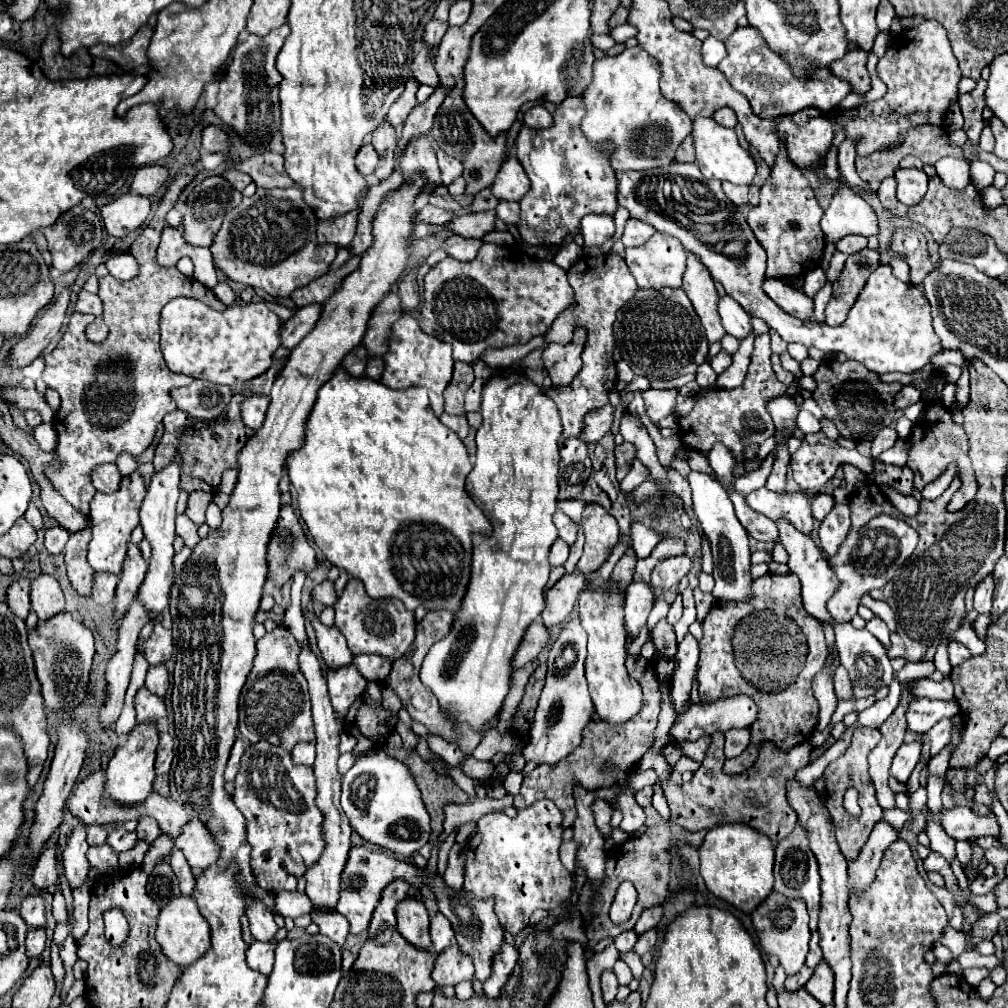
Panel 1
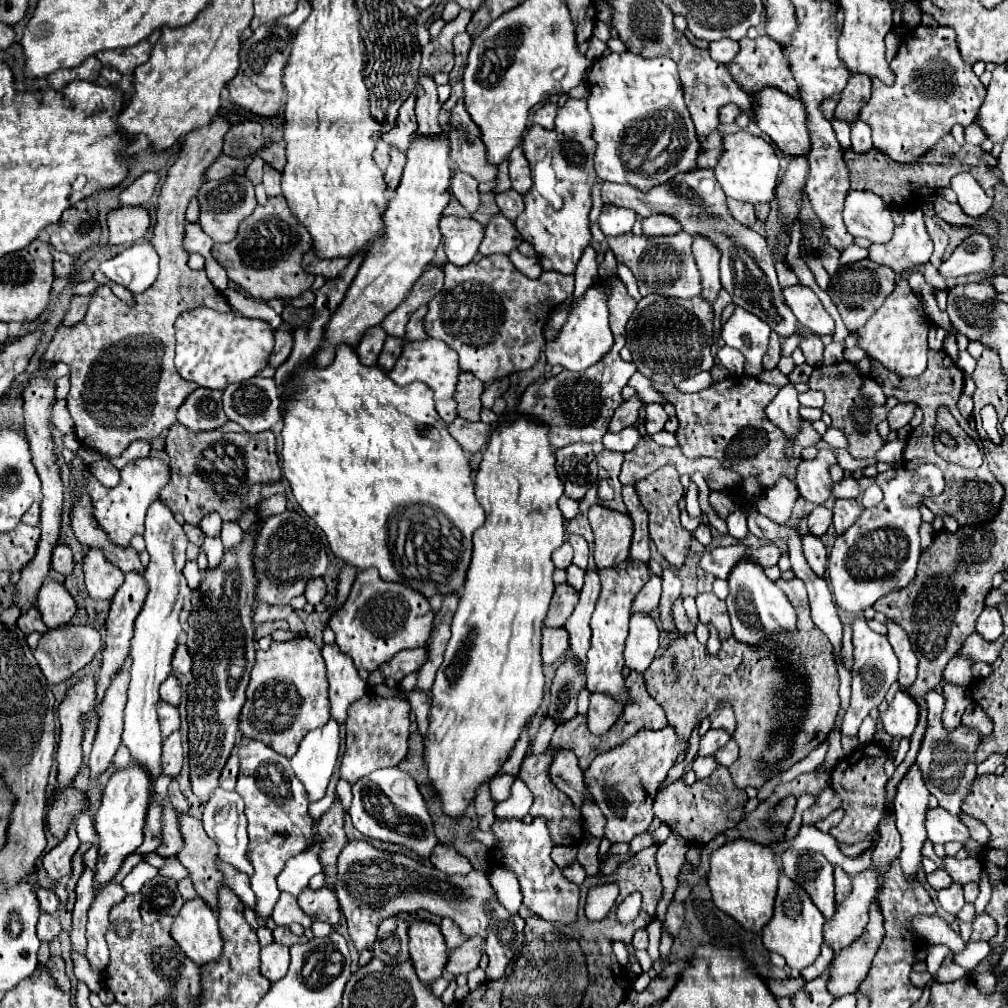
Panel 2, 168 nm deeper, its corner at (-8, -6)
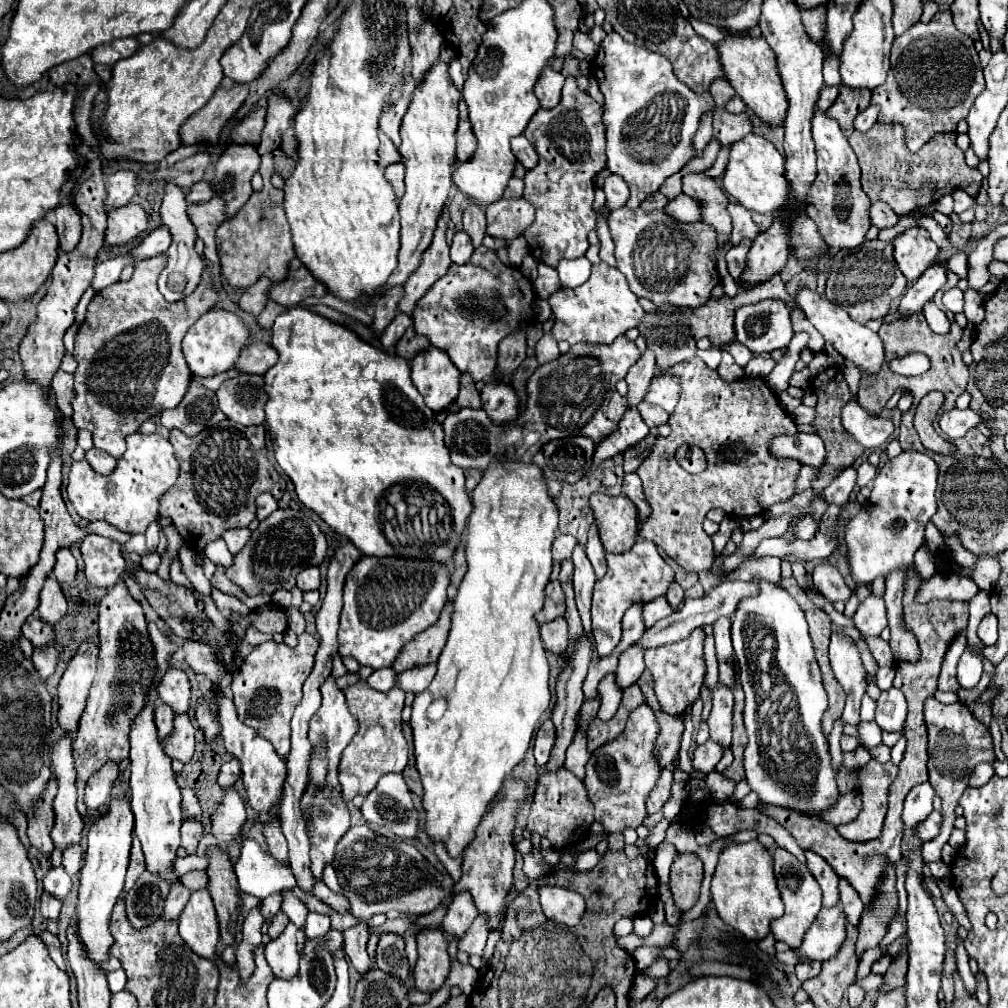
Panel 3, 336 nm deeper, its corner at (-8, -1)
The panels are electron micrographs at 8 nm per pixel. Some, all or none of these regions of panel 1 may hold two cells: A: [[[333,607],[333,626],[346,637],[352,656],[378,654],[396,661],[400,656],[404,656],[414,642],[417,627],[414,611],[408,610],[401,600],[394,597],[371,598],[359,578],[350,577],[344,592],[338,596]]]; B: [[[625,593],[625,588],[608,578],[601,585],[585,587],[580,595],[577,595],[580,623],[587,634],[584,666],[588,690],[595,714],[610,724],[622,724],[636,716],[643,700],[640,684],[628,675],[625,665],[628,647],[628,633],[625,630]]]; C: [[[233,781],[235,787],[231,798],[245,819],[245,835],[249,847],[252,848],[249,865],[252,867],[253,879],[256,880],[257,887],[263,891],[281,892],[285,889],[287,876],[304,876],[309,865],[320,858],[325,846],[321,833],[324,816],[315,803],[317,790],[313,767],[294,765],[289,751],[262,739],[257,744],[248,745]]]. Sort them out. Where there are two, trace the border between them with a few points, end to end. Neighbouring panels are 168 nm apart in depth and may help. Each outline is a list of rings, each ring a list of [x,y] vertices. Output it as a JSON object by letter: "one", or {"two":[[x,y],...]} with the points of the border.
{"A":"one","B":"one","C":"one"}

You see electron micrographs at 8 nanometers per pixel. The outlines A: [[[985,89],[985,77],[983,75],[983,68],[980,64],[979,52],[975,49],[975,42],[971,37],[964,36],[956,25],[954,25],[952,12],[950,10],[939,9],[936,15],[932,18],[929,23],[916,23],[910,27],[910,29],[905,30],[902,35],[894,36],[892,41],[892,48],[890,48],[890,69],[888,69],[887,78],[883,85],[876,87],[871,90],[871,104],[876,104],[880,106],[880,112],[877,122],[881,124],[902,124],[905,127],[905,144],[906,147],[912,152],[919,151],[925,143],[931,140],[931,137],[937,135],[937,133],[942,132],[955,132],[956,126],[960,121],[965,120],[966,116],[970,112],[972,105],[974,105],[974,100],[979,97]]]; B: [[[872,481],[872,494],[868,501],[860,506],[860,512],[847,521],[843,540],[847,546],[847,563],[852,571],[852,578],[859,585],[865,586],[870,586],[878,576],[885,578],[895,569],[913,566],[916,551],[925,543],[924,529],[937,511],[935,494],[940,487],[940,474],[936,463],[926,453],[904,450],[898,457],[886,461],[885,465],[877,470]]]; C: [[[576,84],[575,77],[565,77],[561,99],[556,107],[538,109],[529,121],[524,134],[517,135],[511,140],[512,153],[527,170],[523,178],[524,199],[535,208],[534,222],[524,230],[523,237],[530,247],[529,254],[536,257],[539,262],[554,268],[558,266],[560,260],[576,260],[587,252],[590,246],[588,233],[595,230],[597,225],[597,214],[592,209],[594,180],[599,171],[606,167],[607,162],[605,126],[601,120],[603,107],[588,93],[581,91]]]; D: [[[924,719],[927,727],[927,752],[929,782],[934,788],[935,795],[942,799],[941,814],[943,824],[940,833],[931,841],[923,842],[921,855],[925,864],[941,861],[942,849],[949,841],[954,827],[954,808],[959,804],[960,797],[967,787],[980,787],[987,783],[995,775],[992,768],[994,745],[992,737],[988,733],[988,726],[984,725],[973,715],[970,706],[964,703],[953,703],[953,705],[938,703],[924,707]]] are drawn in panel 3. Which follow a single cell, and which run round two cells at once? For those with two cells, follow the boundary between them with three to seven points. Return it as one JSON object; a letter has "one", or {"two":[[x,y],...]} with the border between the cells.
{"A":"one","B":"one","C":{"two":[[524,134],[533,145],[538,156],[536,164],[527,170]]},"D":{"two":[[992,762],[980,762],[969,775],[967,786]]}}

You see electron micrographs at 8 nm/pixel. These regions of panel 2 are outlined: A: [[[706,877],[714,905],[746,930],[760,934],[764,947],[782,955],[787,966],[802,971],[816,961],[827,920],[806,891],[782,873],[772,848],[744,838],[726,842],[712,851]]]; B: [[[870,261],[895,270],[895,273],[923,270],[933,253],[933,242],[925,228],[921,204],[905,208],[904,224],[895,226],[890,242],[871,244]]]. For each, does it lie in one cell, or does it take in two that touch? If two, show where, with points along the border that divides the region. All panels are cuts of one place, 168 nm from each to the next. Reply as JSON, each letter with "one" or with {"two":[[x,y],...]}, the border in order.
{"A":{"two":[[781,872],[778,876],[772,915],[762,926],[760,933]]},"B":"one"}

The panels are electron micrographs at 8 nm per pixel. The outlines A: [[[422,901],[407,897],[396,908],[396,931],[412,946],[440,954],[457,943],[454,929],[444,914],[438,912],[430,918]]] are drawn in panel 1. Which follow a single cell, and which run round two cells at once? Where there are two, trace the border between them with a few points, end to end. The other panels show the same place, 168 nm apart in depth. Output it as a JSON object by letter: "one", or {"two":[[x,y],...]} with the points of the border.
{"A":{"two":[[431,918],[429,920],[428,933],[432,949]]}}

